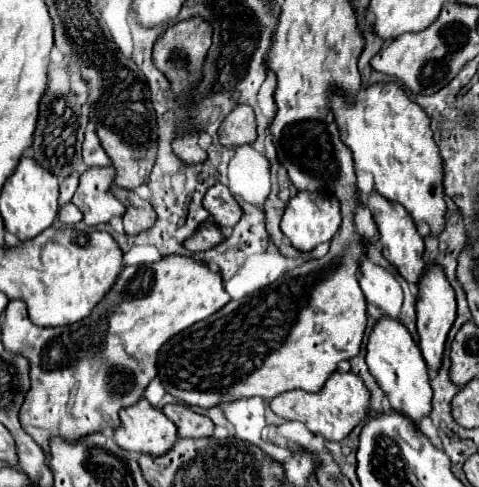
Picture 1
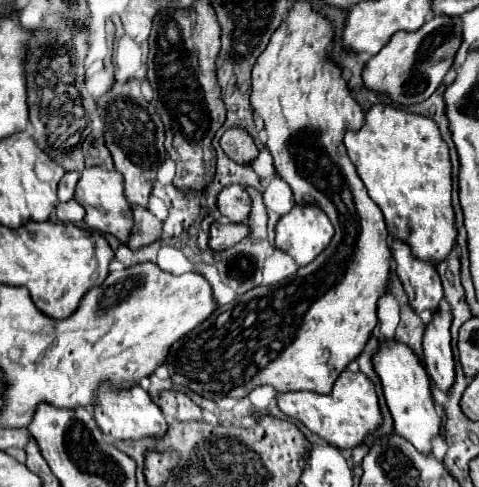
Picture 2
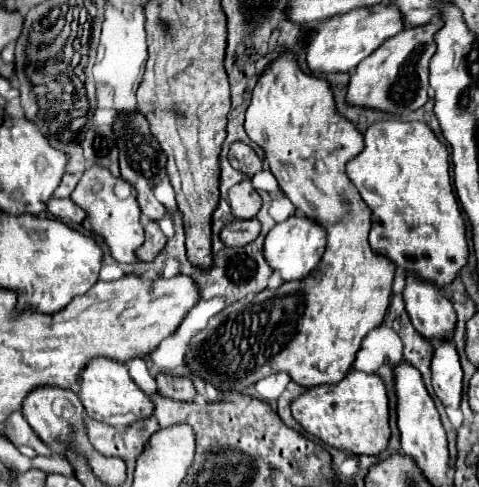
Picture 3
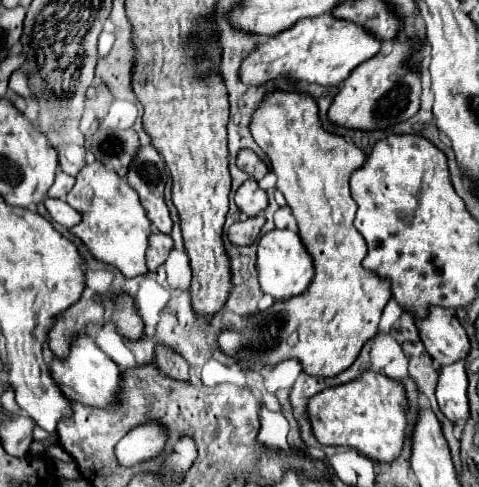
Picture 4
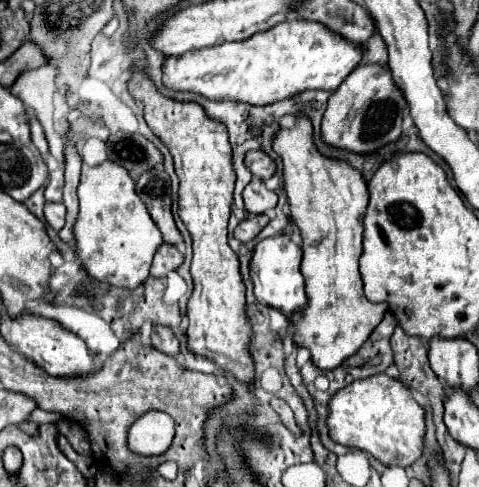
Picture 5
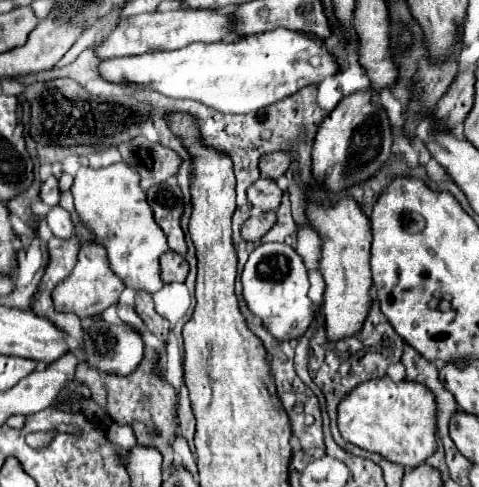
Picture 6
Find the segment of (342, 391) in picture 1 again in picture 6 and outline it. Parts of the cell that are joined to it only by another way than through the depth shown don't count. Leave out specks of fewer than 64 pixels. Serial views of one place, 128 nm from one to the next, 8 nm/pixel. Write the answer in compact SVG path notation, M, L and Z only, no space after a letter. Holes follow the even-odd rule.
M388 376L366 380L340 400L338 430L350 444L414 468L436 450L436 402L432 392L418 382L392 382Z

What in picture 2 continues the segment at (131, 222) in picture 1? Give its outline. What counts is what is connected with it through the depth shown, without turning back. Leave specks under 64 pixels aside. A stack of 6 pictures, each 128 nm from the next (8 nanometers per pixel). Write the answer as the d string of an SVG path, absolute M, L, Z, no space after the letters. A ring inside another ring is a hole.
M132 208L134 210L134 226L132 226L132 236L128 240L128 246L140 248L144 244L150 244L160 238L162 234L162 222L150 214L146 208Z

